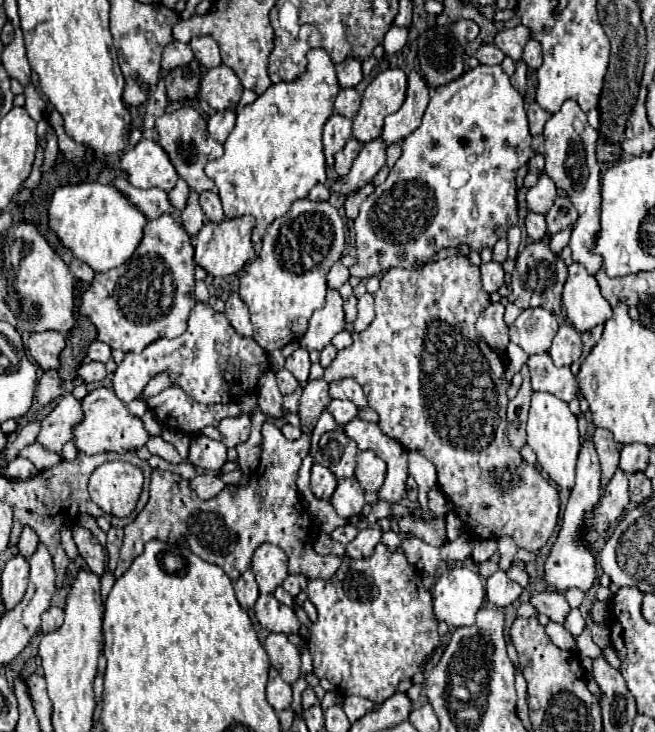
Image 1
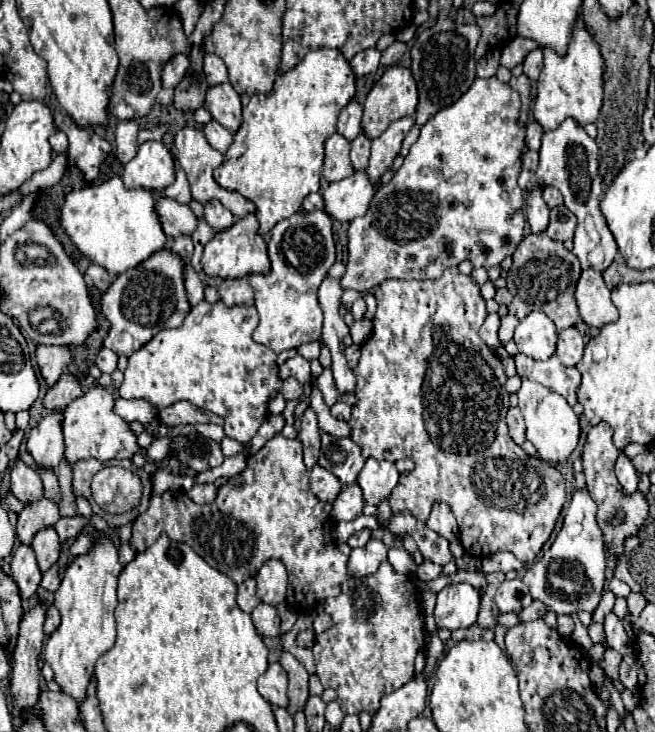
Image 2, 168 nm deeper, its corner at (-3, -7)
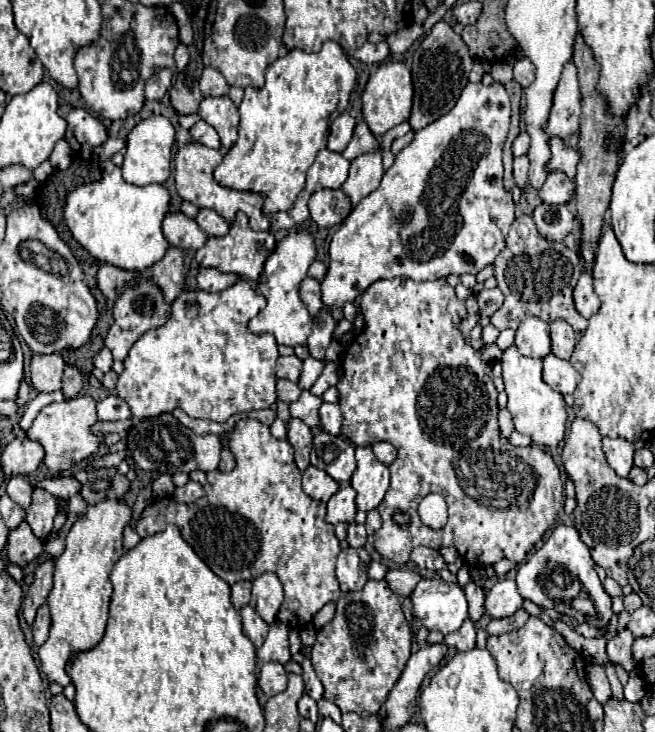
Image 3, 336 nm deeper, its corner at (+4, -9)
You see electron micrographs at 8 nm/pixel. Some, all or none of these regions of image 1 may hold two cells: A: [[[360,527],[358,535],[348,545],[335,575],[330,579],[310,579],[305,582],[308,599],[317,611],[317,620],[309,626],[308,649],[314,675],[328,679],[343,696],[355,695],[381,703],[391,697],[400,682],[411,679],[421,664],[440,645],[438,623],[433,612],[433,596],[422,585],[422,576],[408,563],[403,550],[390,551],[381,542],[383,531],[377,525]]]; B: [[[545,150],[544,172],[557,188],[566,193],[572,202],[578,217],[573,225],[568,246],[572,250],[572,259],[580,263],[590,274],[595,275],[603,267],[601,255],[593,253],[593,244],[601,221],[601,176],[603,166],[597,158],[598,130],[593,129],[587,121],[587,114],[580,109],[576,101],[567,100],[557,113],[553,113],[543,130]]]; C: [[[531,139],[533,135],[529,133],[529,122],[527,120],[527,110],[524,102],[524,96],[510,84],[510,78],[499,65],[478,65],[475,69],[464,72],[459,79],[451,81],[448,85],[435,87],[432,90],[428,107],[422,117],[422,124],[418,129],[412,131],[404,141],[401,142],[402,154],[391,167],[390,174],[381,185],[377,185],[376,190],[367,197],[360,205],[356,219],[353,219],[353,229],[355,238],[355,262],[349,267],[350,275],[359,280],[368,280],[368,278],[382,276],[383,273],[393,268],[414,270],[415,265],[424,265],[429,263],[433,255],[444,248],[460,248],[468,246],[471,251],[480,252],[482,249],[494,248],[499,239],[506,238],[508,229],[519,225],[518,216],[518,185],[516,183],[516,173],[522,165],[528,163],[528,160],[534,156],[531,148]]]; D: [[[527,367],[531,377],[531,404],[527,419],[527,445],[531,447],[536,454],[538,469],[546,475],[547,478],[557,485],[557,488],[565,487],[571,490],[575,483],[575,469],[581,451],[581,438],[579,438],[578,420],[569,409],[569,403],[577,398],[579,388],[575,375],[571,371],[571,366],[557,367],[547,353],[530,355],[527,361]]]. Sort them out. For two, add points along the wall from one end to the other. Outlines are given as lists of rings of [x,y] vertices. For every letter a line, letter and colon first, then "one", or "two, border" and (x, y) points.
A: two, border (380, 541), (366, 558), (357, 559), (345, 555)
B: one
C: one
D: two, border (533, 390), (551, 392), (568, 403)

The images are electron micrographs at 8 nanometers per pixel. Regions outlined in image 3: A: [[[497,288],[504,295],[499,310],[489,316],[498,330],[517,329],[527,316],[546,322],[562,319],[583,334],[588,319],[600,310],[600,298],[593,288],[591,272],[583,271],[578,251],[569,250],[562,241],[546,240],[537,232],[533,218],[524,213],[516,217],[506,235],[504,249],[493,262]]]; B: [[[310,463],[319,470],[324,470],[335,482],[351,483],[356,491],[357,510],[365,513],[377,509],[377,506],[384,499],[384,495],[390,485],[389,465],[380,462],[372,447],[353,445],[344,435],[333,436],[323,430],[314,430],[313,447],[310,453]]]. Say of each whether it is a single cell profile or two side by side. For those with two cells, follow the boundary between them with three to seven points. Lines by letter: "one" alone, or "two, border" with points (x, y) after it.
A: two, border (583, 271), (573, 288), (572, 301), (575, 309), (587, 319)
B: two, border (354, 445), (356, 466), (349, 482)

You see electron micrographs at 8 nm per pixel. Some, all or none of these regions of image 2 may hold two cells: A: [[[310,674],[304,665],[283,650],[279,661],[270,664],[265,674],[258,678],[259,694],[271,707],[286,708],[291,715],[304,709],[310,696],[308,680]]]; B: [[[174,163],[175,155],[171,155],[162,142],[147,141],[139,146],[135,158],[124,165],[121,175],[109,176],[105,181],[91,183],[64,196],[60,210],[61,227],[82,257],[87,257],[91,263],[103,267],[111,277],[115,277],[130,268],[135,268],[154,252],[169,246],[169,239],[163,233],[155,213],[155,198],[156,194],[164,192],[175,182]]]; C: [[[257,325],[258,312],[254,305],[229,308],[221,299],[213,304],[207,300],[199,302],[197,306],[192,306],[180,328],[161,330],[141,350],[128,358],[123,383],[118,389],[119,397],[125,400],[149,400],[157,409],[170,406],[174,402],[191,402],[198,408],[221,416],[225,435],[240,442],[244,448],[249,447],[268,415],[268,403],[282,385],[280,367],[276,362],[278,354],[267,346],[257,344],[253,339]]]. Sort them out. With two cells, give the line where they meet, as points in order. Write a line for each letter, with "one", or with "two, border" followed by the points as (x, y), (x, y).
A: two, border (278, 661), (287, 674), (288, 703), (286, 708)
B: two, border (120, 175), (121, 181), (129, 189), (148, 189), (155, 194)
C: one

